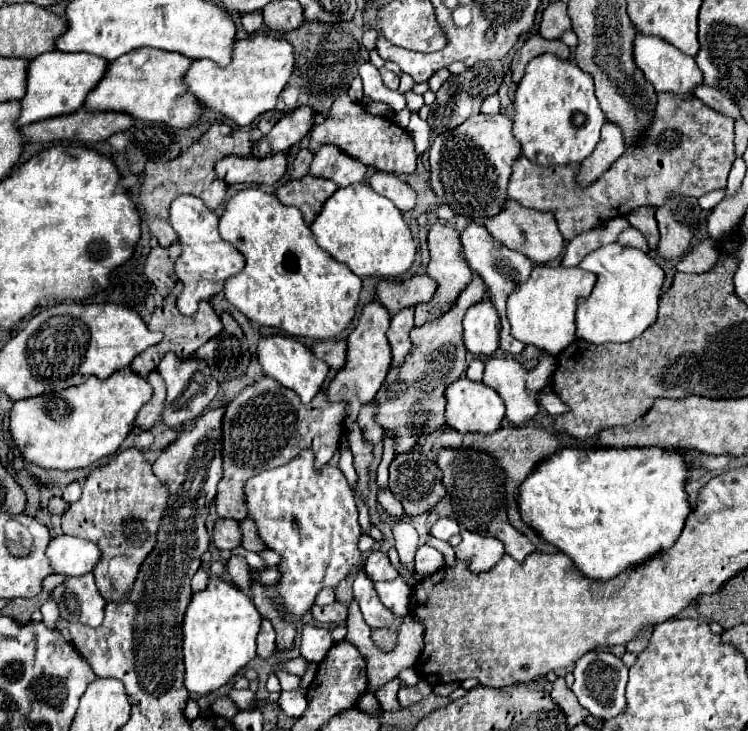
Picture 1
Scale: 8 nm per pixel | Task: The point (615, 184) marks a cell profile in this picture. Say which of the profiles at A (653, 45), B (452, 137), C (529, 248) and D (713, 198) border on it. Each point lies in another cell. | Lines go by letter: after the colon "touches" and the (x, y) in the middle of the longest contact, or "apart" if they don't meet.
A: touches (675, 94)
B: touches (510, 175)
C: touches (542, 211)
D: touches (710, 191)

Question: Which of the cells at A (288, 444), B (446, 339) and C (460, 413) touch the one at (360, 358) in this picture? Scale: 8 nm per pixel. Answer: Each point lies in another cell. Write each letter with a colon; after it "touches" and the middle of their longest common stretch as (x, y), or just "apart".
A: touches (338, 401)
B: touches (382, 383)
C: apart

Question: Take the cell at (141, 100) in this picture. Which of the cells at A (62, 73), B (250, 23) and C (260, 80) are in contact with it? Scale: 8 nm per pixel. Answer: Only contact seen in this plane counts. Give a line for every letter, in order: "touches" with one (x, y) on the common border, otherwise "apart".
A: touches (95, 85)
B: apart
C: touches (190, 91)

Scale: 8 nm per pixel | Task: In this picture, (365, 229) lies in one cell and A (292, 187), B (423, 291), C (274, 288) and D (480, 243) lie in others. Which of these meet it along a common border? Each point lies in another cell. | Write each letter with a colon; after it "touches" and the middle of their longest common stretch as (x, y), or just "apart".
A: touches (322, 205)
B: touches (391, 278)
C: touches (332, 255)
D: apart

